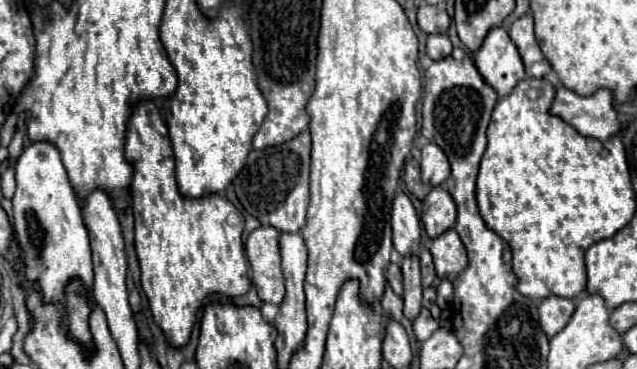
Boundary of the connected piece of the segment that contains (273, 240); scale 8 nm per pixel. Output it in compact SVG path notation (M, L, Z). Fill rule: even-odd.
M259 227L249 233L245 245L257 295L261 301L275 305L279 305L285 295L285 285L281 275L279 235L281 233L275 227Z

